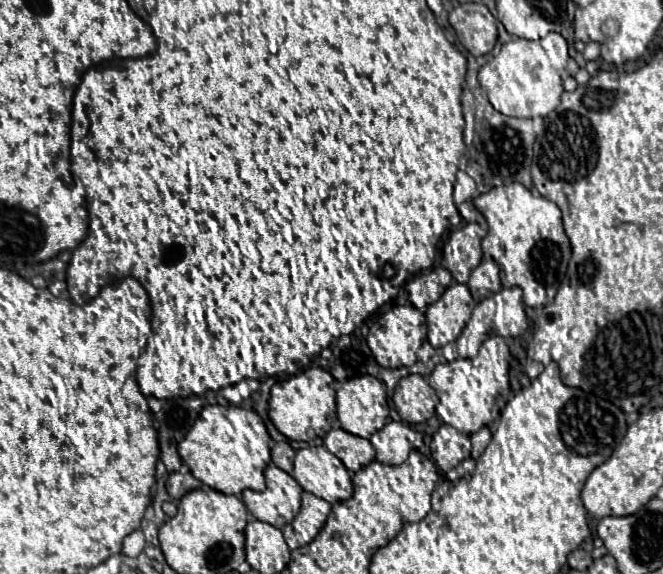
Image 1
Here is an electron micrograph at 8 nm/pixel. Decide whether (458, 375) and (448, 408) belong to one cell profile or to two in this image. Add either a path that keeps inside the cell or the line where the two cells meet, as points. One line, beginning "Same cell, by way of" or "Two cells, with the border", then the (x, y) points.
Same cell, by way of (453, 392)

